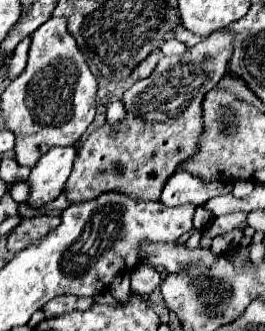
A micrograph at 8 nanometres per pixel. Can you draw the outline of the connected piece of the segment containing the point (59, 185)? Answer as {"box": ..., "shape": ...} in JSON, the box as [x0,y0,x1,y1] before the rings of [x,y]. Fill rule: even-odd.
{"box":[27,146,77,206],"shape":[[[57,146],[45,152],[37,162],[37,166],[31,168],[31,174],[27,178],[31,186],[27,204],[43,206],[55,200],[65,188],[75,156],[77,156],[77,150],[73,146]]]}

